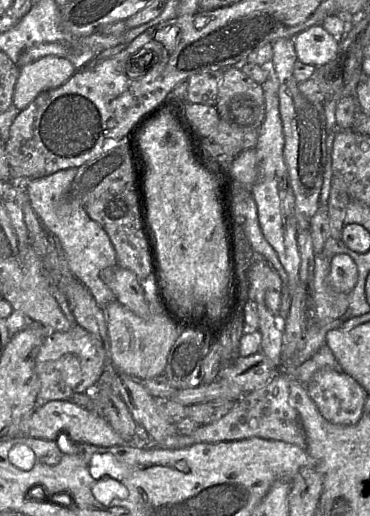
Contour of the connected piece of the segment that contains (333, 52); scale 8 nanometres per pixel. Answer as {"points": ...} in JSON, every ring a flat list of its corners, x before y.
{"points":[[322,25,301,31,293,40,297,59,304,64,321,67,337,55,338,41]]}

